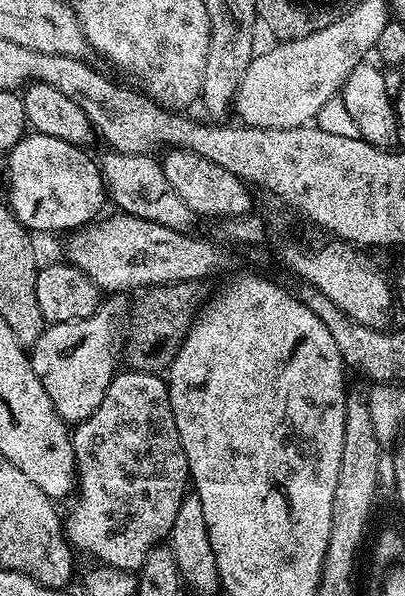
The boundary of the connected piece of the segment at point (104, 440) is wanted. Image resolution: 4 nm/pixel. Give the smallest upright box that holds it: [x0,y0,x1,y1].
[63,370,190,573]

